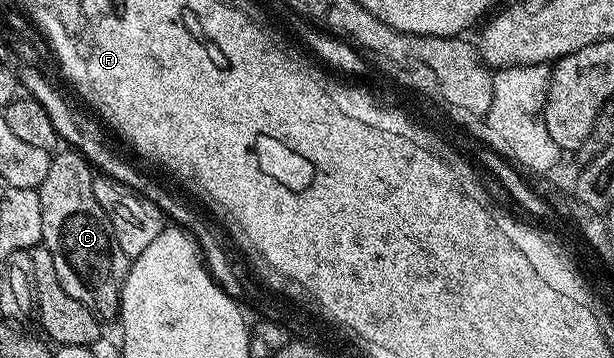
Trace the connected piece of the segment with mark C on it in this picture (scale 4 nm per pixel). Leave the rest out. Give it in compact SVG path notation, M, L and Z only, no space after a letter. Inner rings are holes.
M78 154L52 156L50 170L46 170L46 178L38 189L42 202L42 244L50 250L50 258L54 258L62 290L107 322L119 317L120 295L130 258L118 246L110 218L106 218L106 210L94 198L93 175L93 165Z

